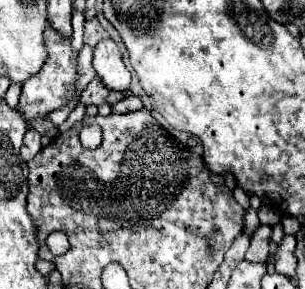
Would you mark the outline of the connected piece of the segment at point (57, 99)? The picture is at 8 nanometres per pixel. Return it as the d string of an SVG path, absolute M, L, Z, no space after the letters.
M47 27L43 35L45 35L45 47L47 47L49 55L47 55L41 71L23 83L21 101L17 107L19 111L23 111L27 121L37 119L37 117L47 117L51 111L61 109L65 103L69 103L69 99L73 97L73 91L75 91L75 81L79 77L79 73L77 73L77 51L71 47L71 41L63 39L51 27Z

